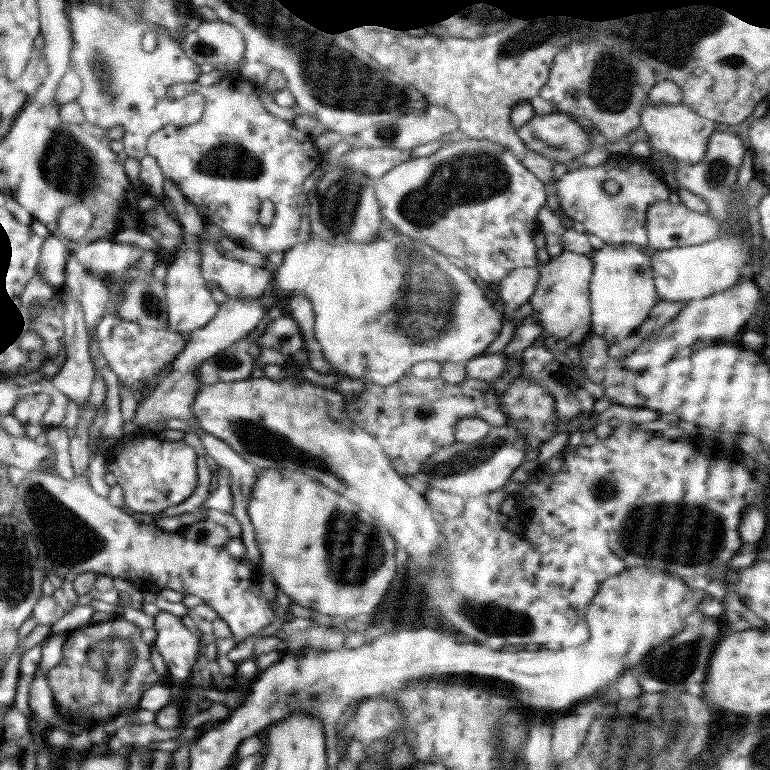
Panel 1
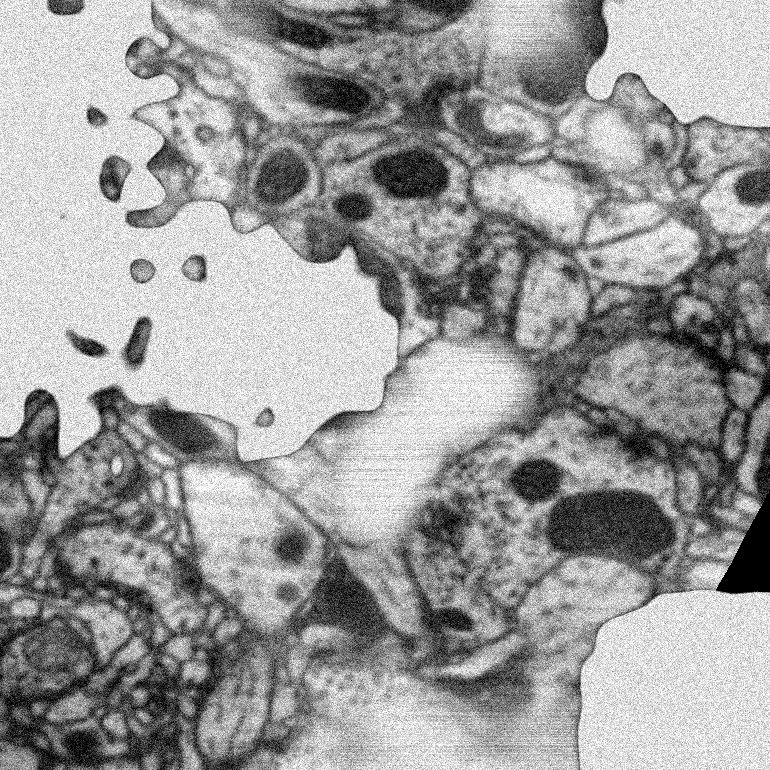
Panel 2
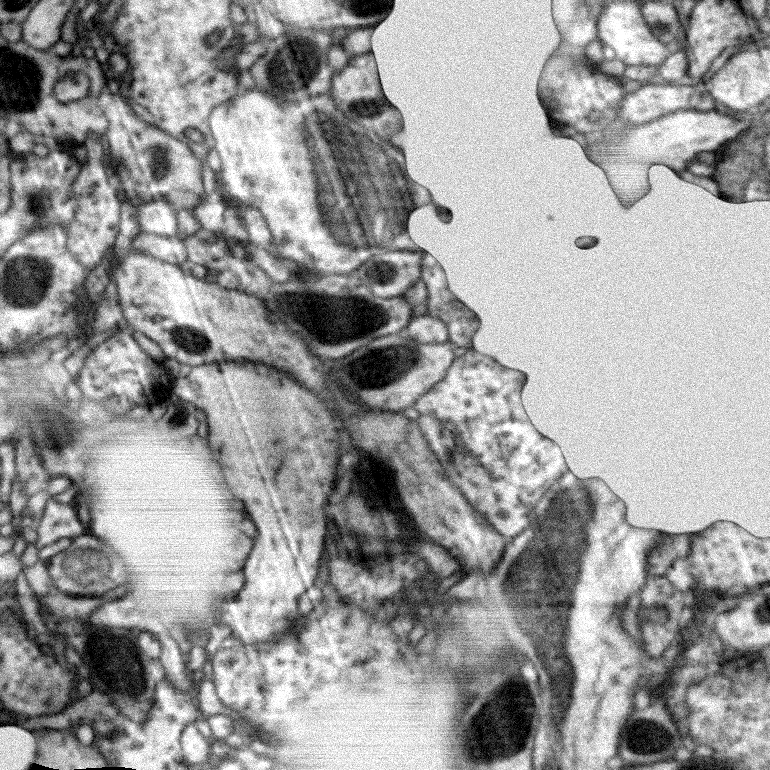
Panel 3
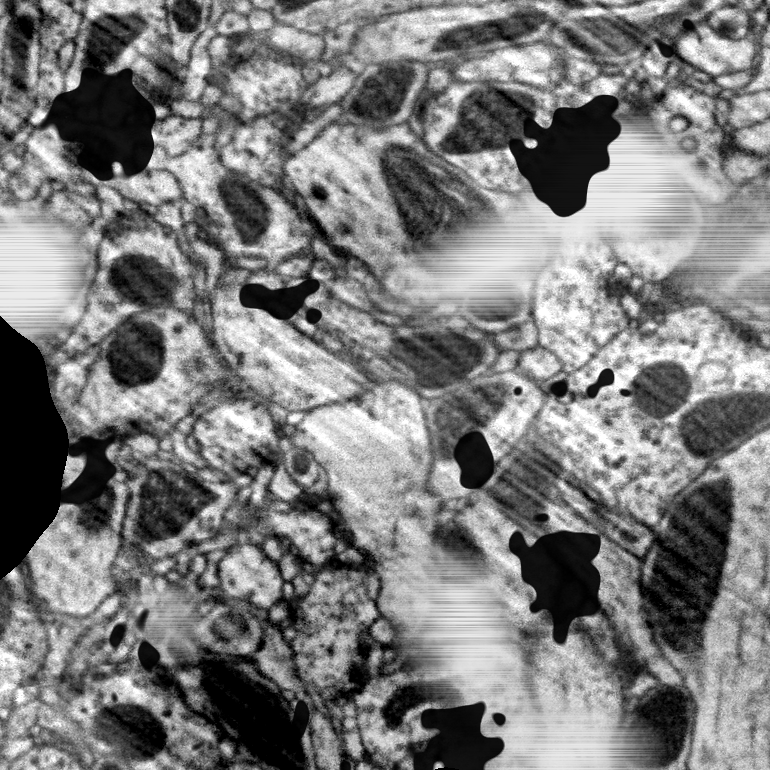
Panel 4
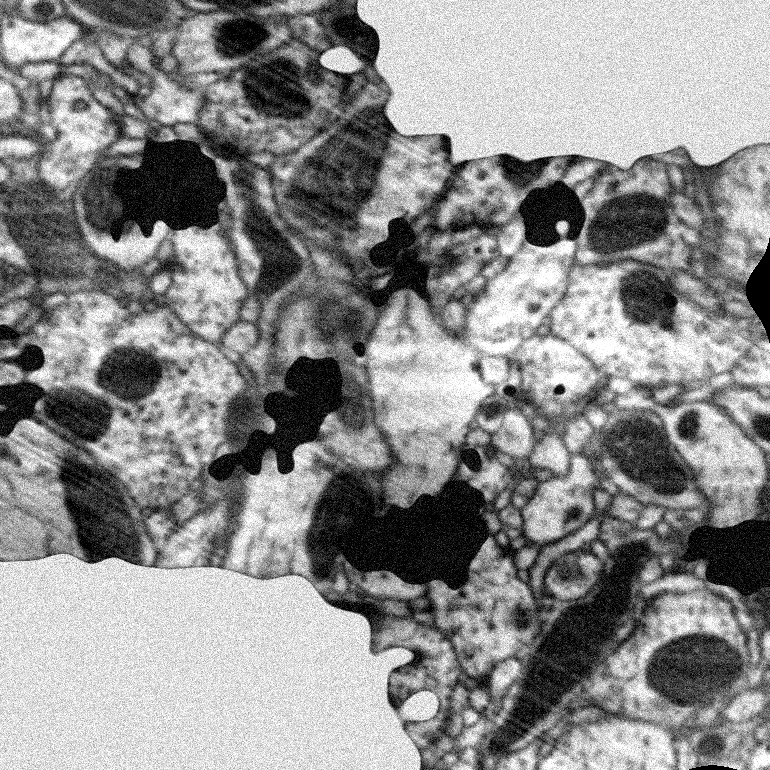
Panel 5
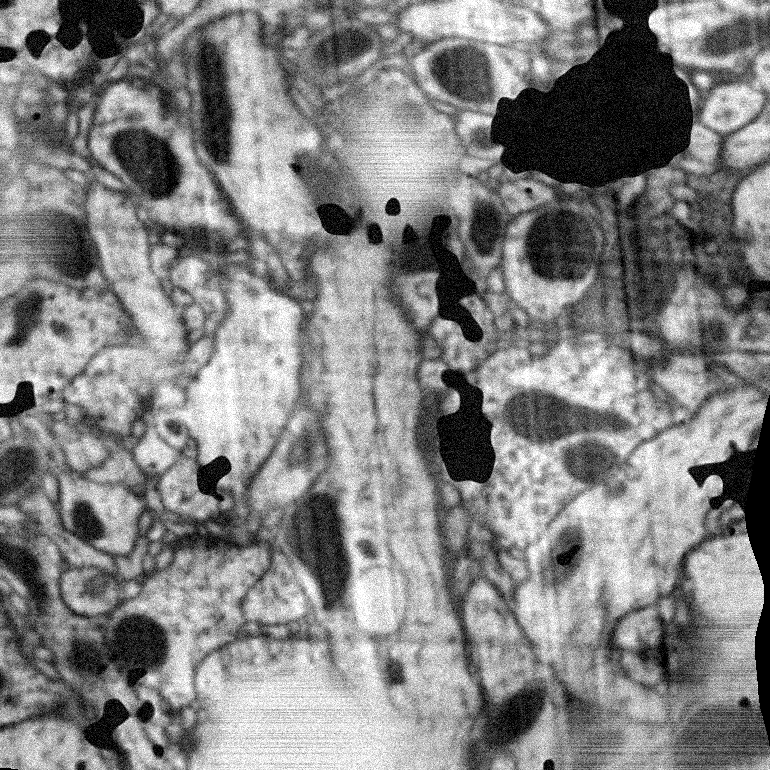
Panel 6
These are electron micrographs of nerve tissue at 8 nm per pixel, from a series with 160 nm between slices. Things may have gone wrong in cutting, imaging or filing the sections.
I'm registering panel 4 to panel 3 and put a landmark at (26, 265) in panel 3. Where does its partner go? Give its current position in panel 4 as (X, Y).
(129, 337)

